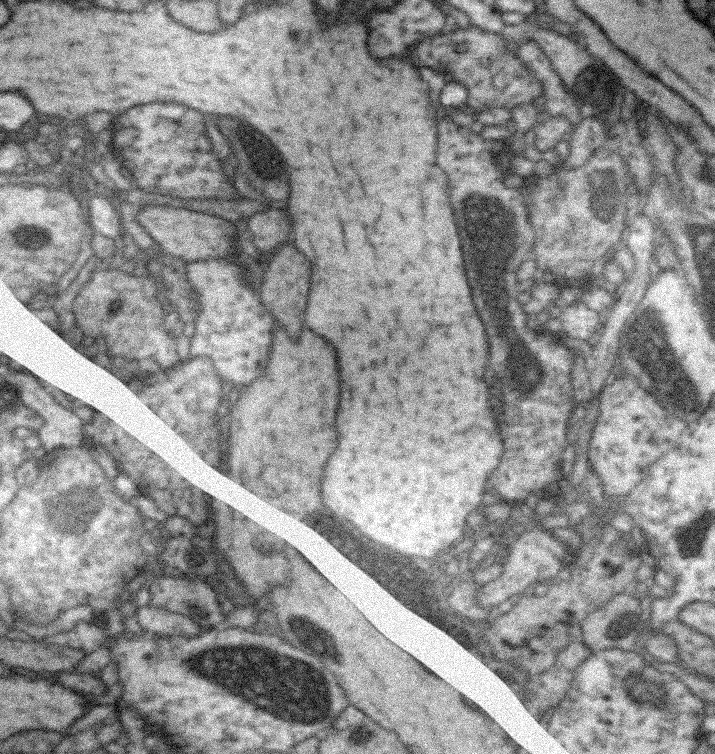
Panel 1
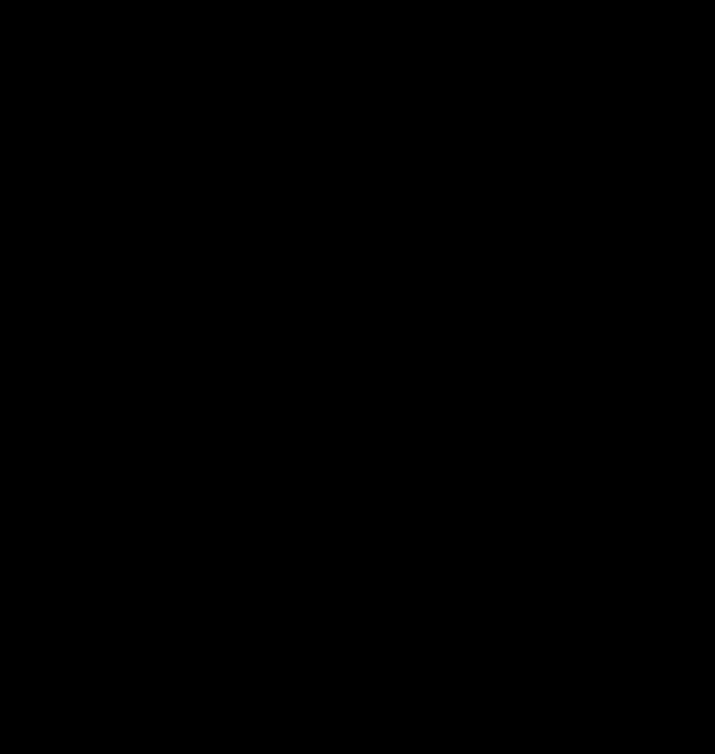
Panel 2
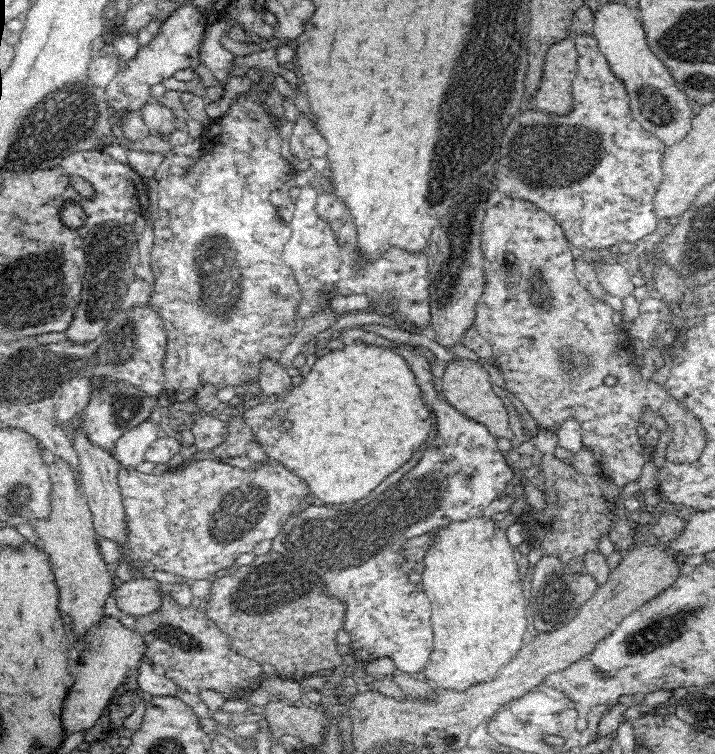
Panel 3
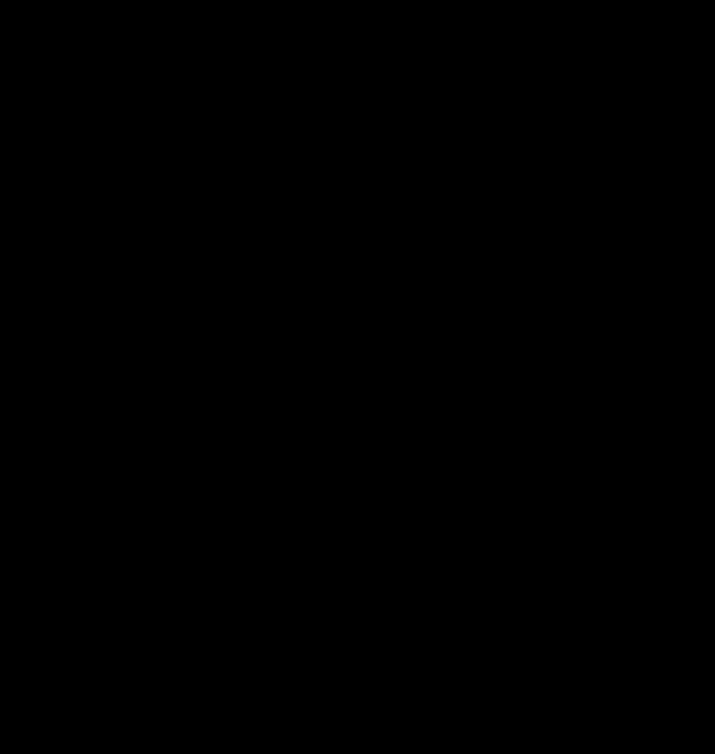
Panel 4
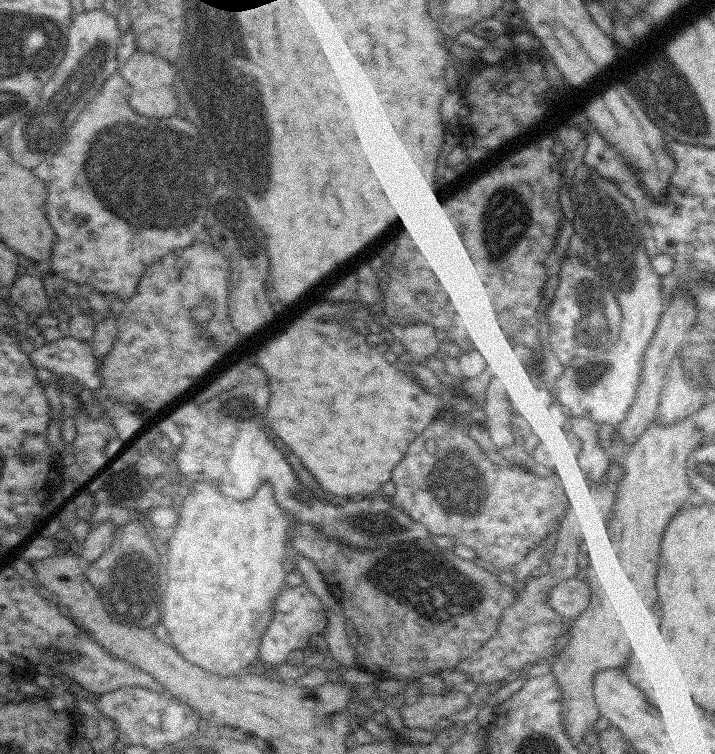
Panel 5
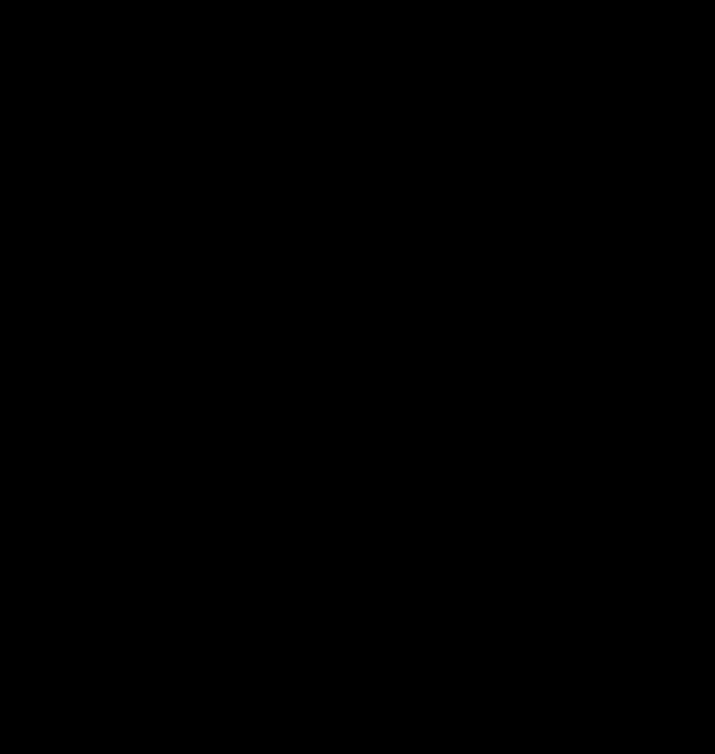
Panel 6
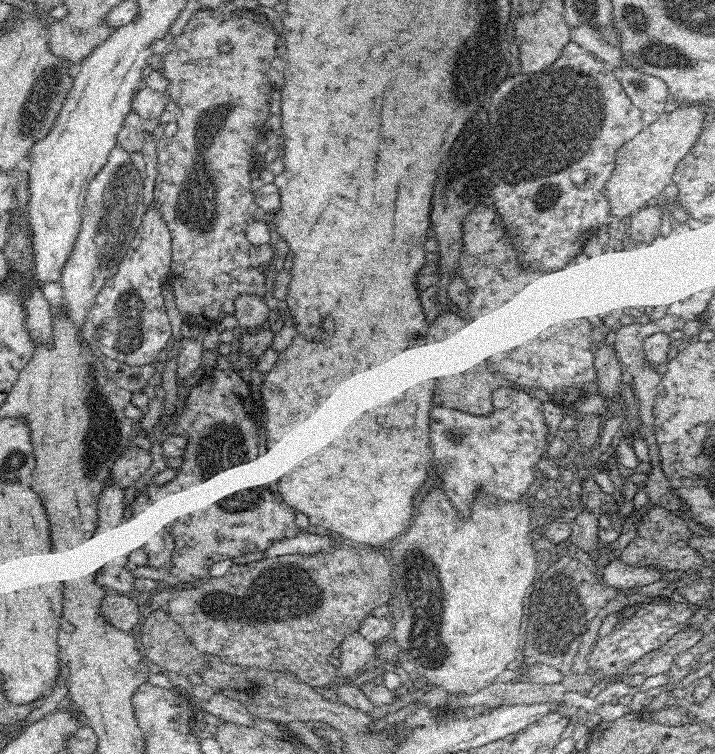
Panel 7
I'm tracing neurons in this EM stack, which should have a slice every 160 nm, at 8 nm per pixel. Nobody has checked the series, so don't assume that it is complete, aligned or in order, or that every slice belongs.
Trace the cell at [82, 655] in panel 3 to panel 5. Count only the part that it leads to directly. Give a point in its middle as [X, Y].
[656, 737]

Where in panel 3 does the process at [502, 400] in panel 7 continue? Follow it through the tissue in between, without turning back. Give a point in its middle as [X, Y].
[357, 551]

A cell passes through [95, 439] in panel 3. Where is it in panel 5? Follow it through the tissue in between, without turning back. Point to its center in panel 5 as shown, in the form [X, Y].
[602, 389]

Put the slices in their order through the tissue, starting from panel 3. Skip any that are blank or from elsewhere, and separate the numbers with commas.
3, 5, 7, 1

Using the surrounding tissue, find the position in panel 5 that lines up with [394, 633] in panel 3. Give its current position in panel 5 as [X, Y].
[286, 629]

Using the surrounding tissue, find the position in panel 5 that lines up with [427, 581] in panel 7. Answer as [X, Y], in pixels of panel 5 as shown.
[278, 543]

